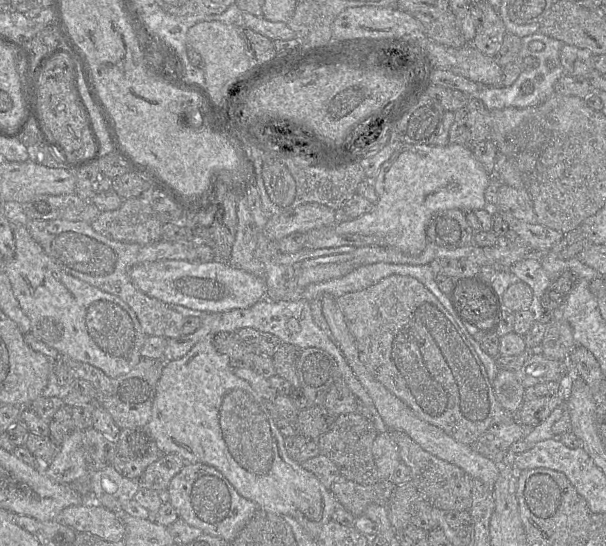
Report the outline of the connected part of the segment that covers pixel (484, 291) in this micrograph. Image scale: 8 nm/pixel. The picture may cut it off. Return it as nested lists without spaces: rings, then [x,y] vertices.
[[[457,280],[452,293],[448,296],[462,321],[467,321],[478,331],[490,331],[498,318],[498,304],[492,293],[482,284],[471,280]]]

